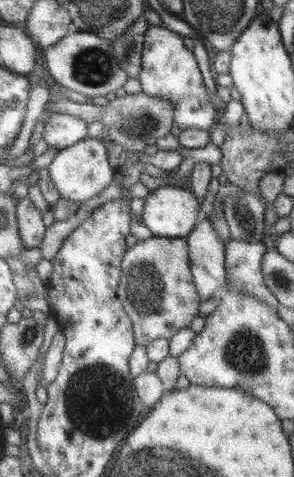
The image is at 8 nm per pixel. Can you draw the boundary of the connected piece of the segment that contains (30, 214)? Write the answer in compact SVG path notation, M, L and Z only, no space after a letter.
M24 197L16 204L21 238L28 249L40 247L47 227L42 220L43 213L30 197Z

